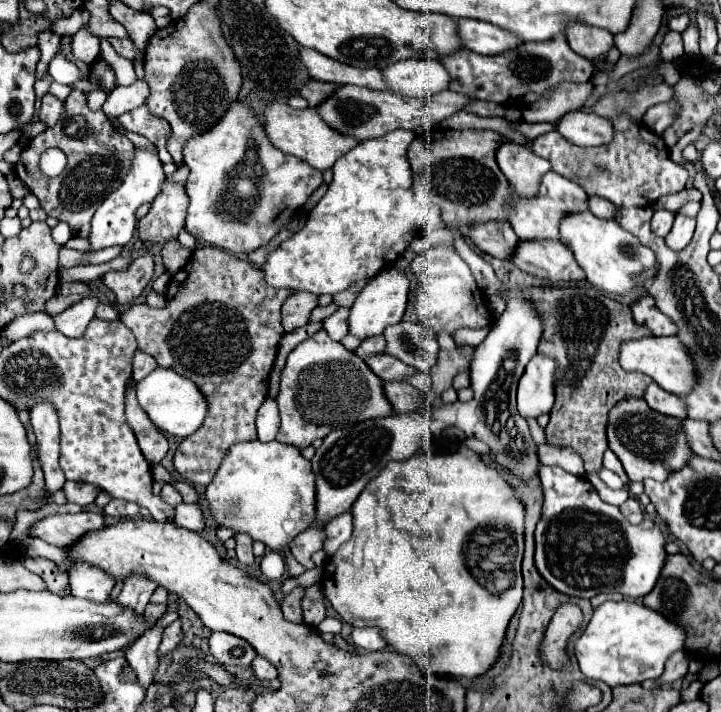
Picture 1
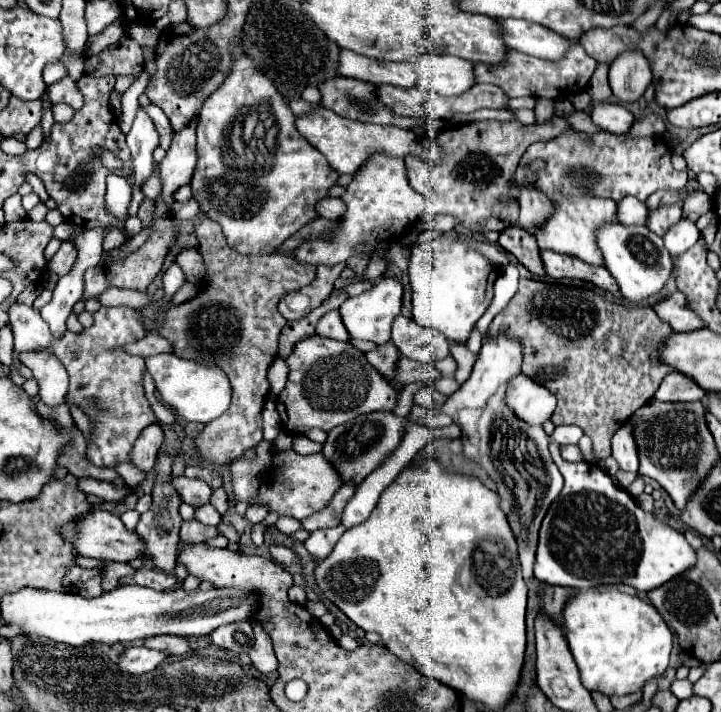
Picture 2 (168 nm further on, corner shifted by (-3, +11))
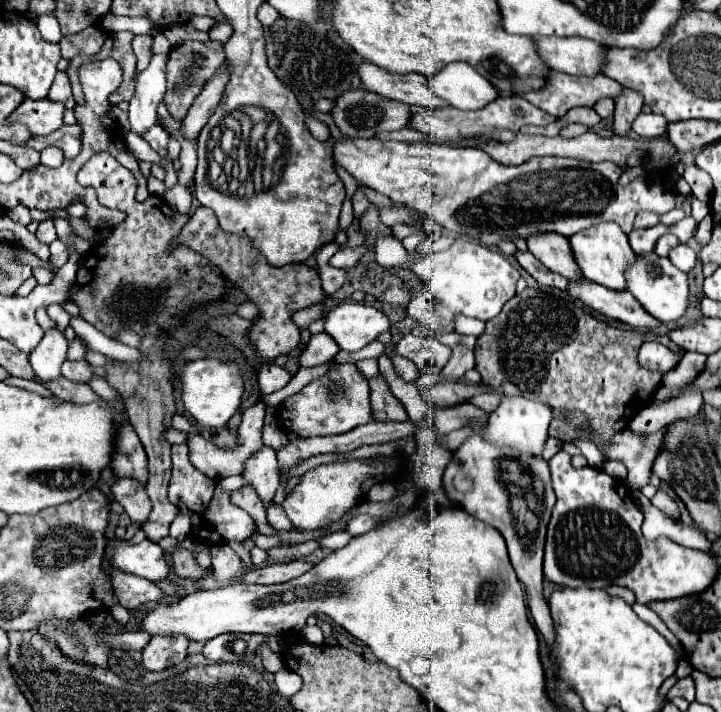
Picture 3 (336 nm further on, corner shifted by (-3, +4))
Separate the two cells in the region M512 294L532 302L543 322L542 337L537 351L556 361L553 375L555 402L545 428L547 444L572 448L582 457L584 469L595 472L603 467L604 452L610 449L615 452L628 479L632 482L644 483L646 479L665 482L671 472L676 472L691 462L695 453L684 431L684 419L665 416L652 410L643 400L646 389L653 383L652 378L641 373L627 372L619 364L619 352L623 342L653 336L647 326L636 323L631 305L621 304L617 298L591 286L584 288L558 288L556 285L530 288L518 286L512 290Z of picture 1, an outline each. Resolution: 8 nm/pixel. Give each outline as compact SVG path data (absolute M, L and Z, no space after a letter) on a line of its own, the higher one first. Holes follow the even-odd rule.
M552 285L529 288L518 286L512 290L512 294L532 302L543 322L542 337L540 337L537 351L556 361L556 370L553 375L555 402L545 428L547 444L572 448L582 457L584 469L598 472L603 467L604 452L609 449L607 427L612 408L615 408L622 400L643 399L646 389L653 383L650 376L623 370L619 364L620 347L623 342L639 340L653 334L644 324L636 323L631 305L621 304L617 298L595 287L558 288Z
M643 399L622 400L615 408L612 408L609 413L607 427L609 449L615 452L617 459L622 463L628 479L632 480L632 482L641 483L644 483L646 479L651 479L662 483L669 478L671 472L676 472L691 462L695 453L688 443L683 422L684 419L665 416L664 414L660 414L660 412L655 412Z

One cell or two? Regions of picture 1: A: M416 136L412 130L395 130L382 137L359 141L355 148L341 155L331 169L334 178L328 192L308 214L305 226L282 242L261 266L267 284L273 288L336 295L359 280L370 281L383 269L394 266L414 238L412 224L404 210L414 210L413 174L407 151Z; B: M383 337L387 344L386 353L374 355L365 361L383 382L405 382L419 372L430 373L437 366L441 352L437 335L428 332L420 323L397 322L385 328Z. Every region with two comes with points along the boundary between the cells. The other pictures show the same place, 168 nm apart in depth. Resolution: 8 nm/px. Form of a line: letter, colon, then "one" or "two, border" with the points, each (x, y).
A: one
B: two, border (386, 353), (415, 367), (419, 371)

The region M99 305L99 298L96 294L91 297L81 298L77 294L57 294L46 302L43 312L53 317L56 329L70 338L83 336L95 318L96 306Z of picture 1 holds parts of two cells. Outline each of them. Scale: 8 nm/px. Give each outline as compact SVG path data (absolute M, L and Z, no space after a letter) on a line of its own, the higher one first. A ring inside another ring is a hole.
M57 294L56 296L53 296L46 302L46 305L44 307L43 312L45 314L48 314L48 316L56 316L57 314L61 314L66 310L66 308L72 306L72 304L76 304L76 302L80 301L81 296L77 294L70 294L70 295L61 295Z
M96 294L80 299L79 302L72 304L61 314L53 316L56 329L70 338L83 336L86 327L95 318L94 313L98 305L99 298Z

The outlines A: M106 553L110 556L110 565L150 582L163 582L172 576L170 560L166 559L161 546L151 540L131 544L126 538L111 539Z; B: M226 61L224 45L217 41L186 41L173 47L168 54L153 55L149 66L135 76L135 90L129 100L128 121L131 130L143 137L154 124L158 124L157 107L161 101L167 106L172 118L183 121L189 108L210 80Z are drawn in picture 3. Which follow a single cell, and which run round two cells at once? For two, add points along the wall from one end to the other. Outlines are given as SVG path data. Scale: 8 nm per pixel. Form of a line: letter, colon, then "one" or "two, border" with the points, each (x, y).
A: one
B: two, border (170, 53), (167, 56), (165, 67), (166, 90), (163, 96), (164, 100)

